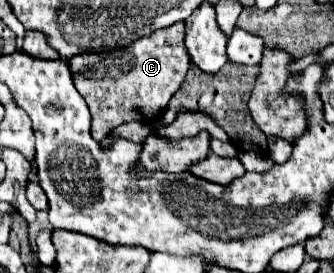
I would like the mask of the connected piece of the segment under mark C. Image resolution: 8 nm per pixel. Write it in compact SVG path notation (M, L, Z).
M178 22L176 26L168 26L164 30L156 30L156 34L144 36L120 50L72 56L68 60L68 66L70 66L70 74L72 74L76 90L84 96L84 100L92 112L92 136L96 140L102 140L106 136L106 132L110 132L112 128L116 128L124 122L138 120L144 124L152 124L152 120L156 120L166 110L170 98L180 90L180 86L186 78L186 72L190 68L188 52L184 50L184 22Z

